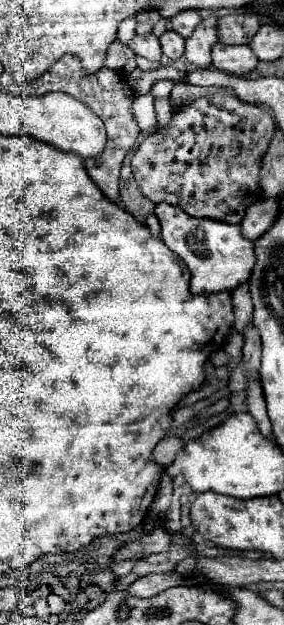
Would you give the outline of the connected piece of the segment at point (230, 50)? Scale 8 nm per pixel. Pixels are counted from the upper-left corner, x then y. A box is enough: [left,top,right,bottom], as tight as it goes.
[213,43,259,75]

